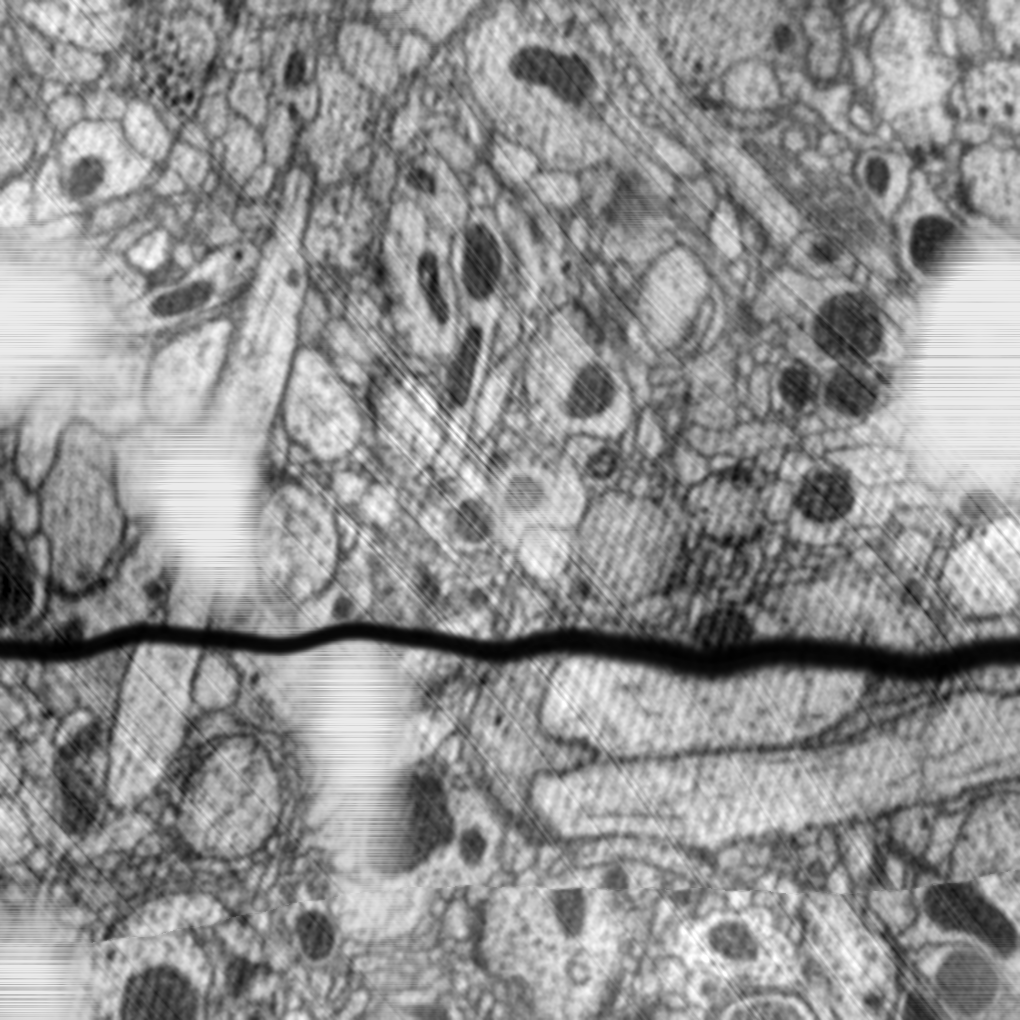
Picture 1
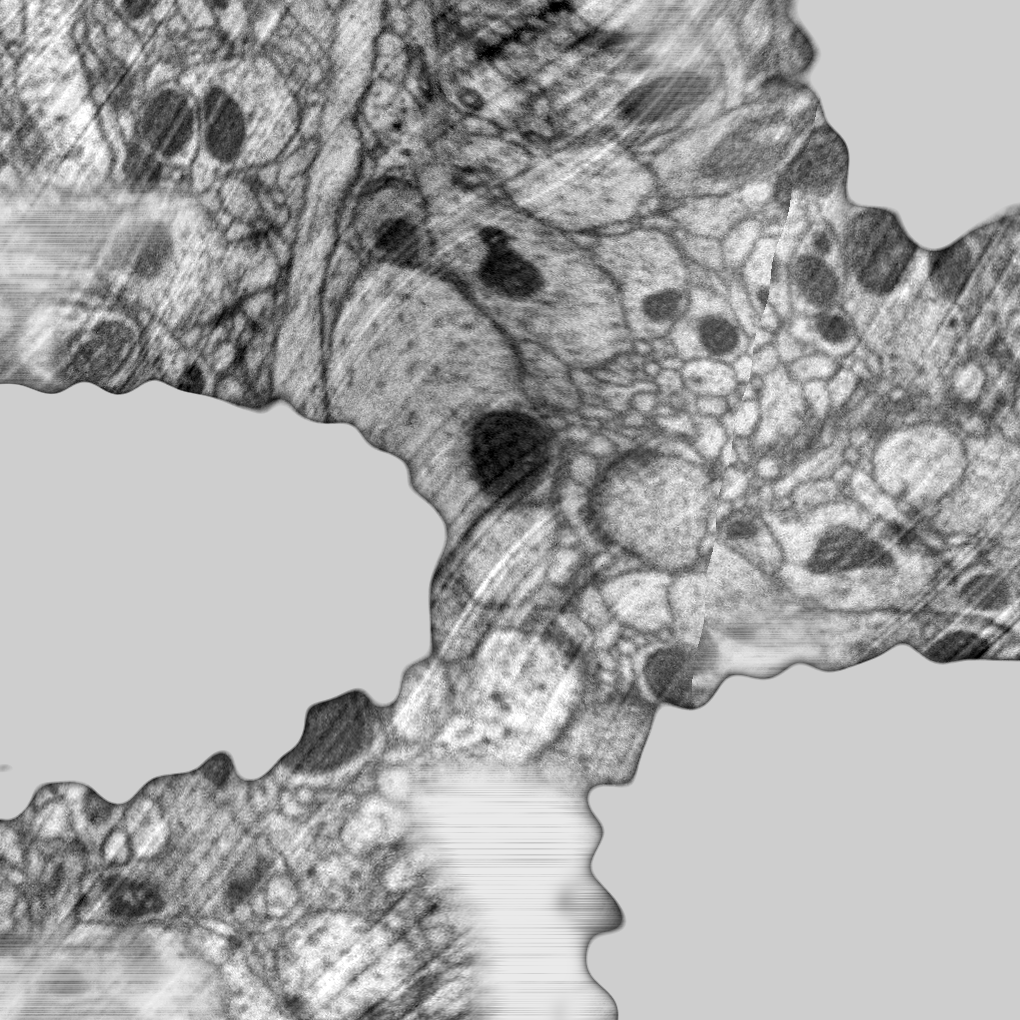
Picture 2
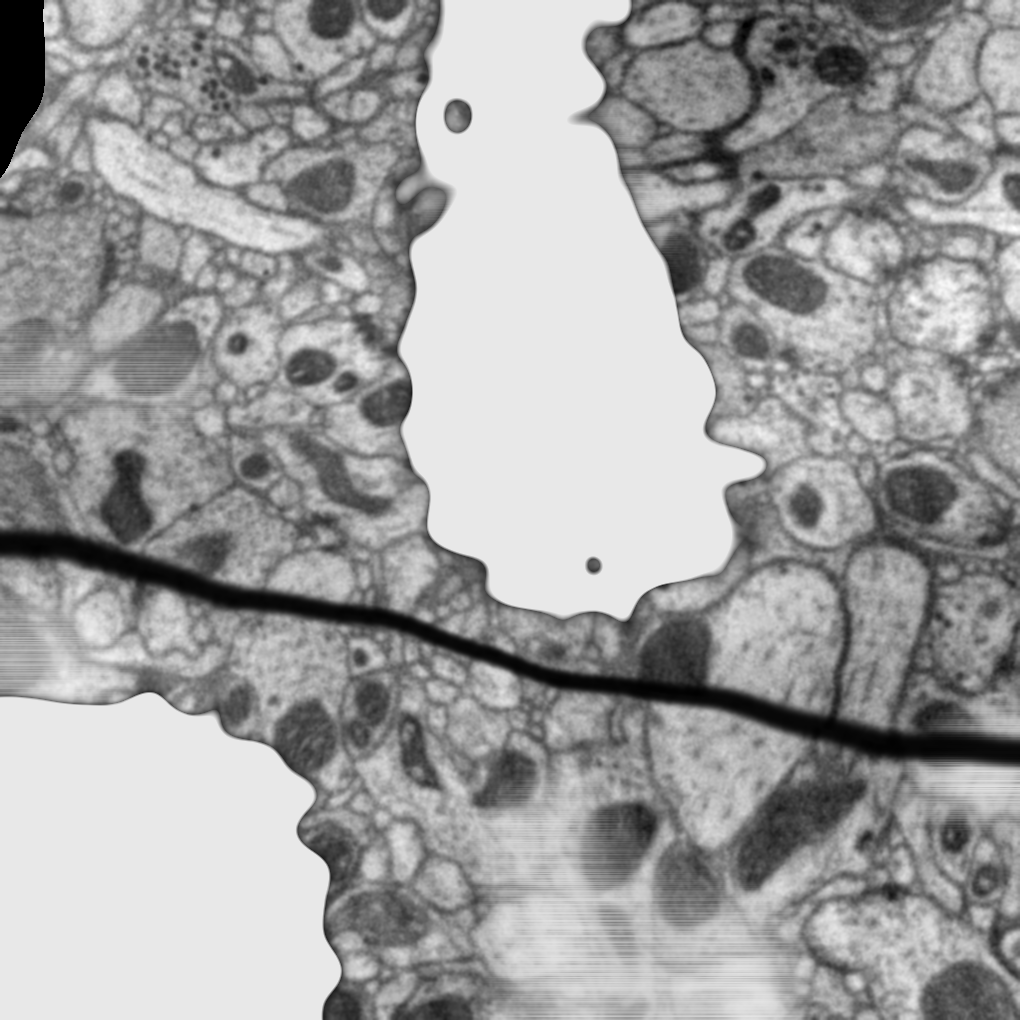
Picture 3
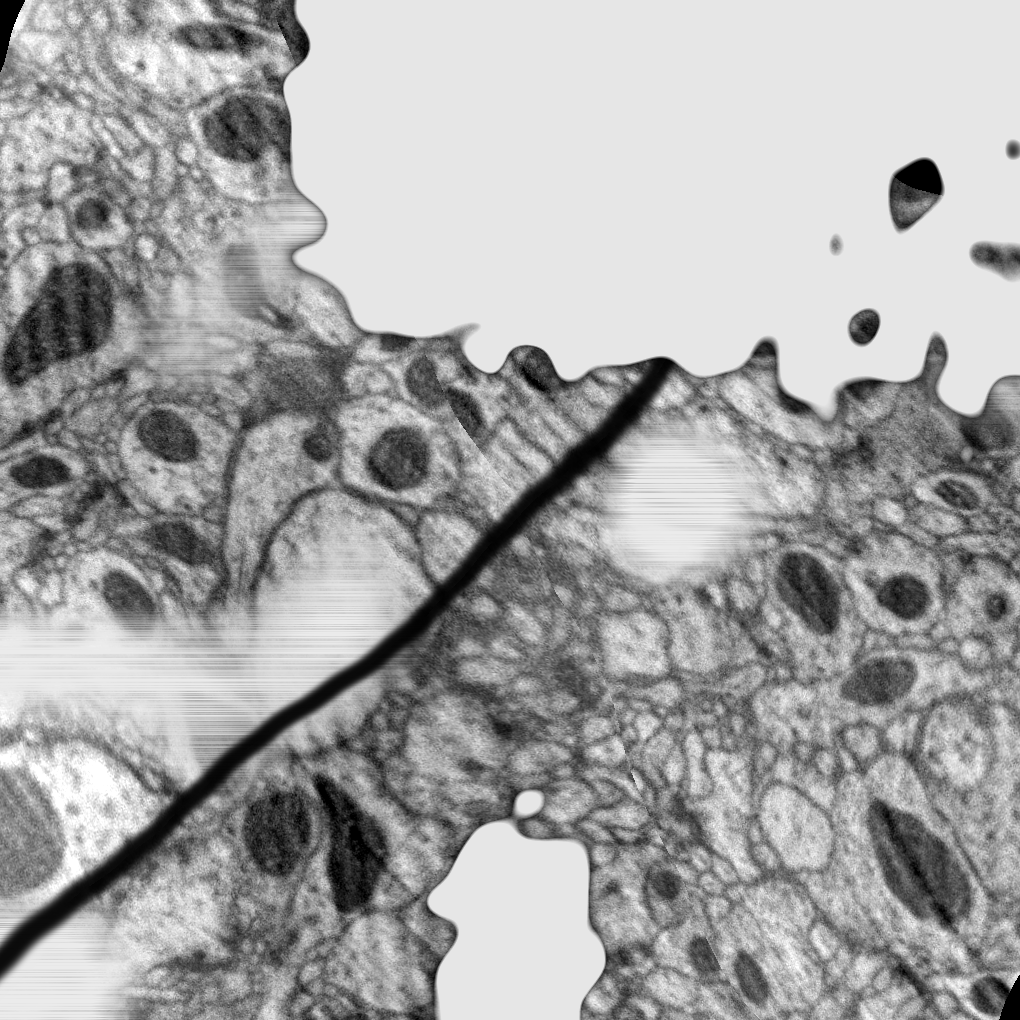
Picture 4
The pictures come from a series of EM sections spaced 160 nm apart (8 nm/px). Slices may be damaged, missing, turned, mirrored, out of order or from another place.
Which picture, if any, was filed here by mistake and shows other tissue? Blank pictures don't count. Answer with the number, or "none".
none

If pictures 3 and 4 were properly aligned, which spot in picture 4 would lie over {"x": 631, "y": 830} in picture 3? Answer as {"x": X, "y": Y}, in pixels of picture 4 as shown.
{"x": 345, "y": 828}

